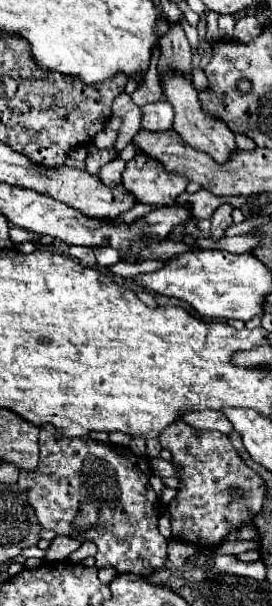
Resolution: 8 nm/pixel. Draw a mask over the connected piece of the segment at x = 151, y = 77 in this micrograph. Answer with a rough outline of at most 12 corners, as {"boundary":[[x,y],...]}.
{"boundary":[[155,45],[143,83],[131,95],[143,107],[161,99],[157,77],[159,45]]}

